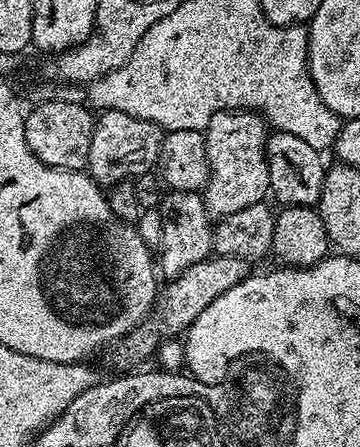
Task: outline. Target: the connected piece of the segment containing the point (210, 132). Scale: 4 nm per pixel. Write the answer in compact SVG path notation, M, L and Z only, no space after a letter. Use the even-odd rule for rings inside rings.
M223 110L210 116L210 124L202 133L208 161L208 183L204 185L202 197L209 215L221 219L250 208L250 204L265 201L270 194L268 161L264 155L270 133L268 123L251 110Z

